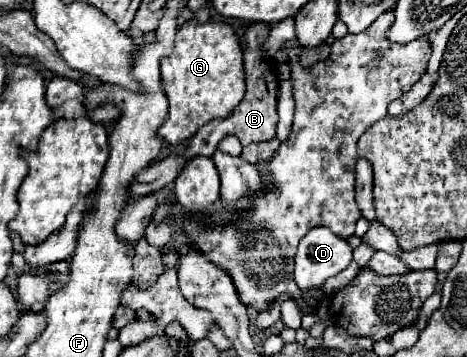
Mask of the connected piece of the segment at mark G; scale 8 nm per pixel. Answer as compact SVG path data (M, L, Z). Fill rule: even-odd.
M187 21L175 35L173 55L161 59L161 79L169 99L169 117L157 133L171 145L179 145L211 119L227 117L245 95L243 51L235 31L219 21Z

